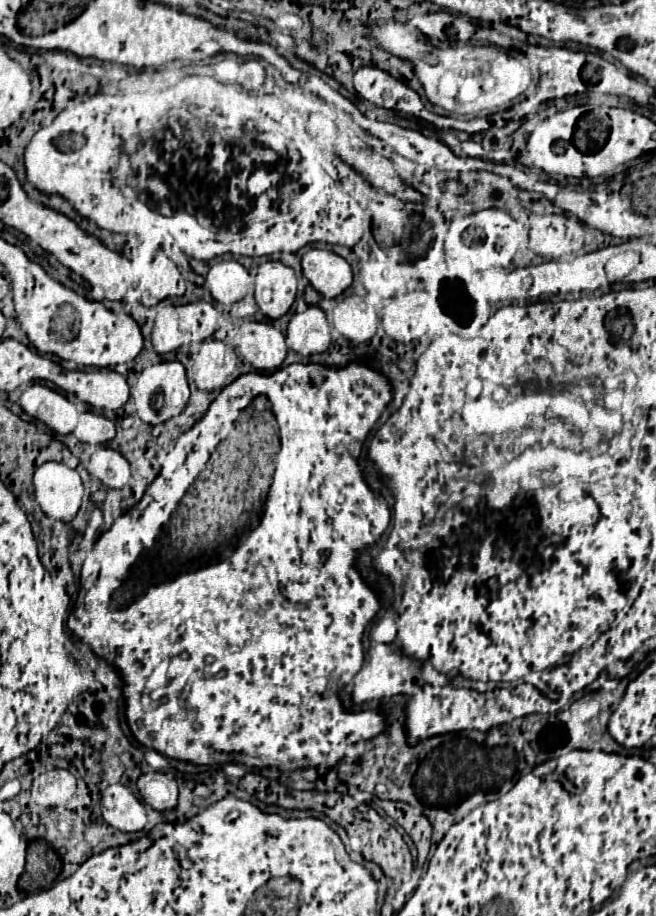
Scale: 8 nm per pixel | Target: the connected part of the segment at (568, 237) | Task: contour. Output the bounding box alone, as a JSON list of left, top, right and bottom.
[529,214,585,260]

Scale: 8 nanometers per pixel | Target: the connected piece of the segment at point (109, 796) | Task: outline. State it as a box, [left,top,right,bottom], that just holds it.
[103,784,147,832]

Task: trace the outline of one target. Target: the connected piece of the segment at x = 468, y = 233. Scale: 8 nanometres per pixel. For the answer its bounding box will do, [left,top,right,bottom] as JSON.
[447,210,519,278]

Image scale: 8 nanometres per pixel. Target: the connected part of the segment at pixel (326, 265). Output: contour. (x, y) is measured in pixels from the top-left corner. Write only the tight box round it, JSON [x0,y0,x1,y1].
[301,250,353,298]

